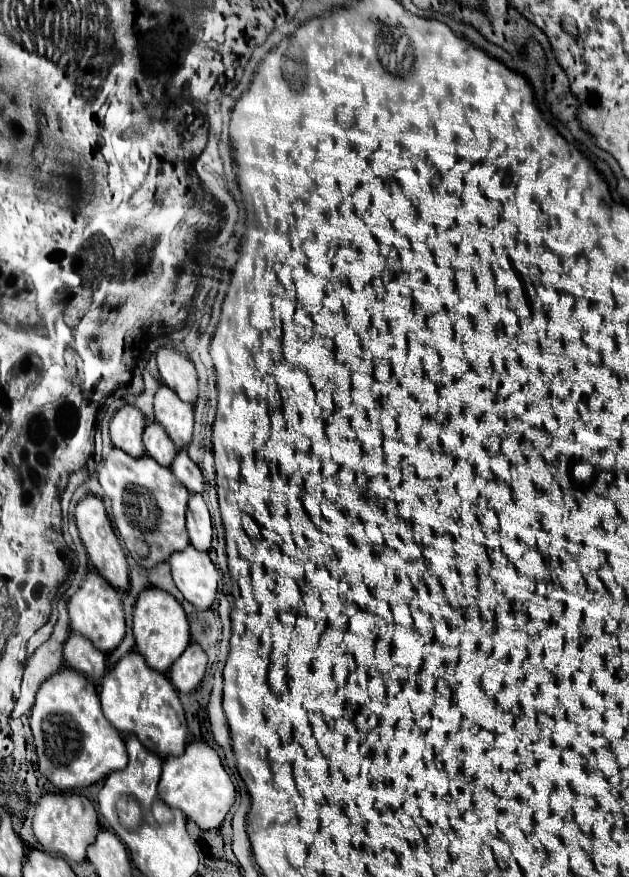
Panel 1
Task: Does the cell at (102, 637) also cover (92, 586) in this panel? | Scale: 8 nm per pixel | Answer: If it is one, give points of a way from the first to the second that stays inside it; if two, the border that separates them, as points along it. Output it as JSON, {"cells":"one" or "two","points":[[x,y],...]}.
{"cells":"one","points":[[92,611]]}

